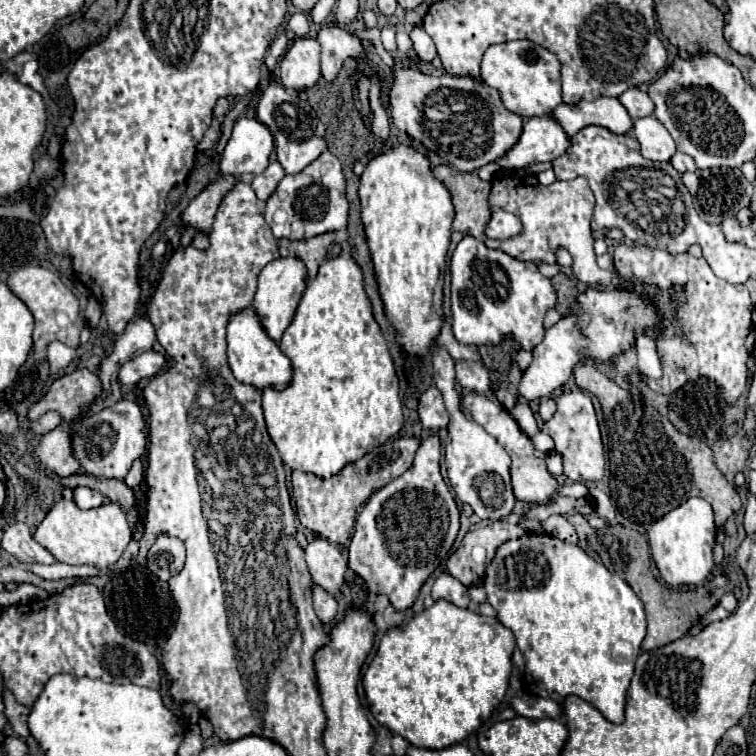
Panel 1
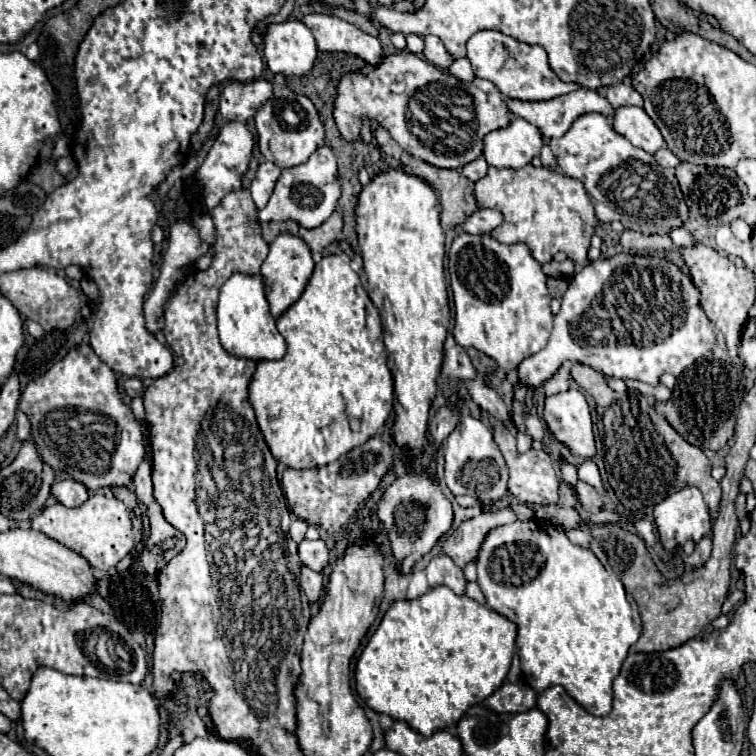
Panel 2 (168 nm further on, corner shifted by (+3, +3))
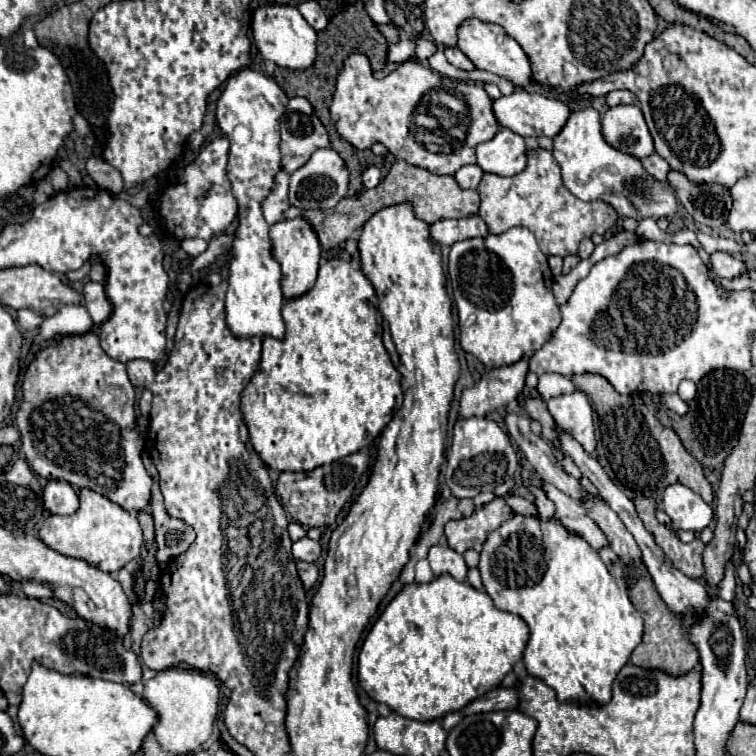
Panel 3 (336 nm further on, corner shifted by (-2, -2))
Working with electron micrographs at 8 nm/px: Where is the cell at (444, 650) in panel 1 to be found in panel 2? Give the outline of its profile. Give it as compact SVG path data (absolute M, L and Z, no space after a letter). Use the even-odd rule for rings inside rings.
M434 586L414 600L396 600L368 640L356 662L356 692L378 714L414 724L418 732L454 726L468 706L480 704L504 682L516 644L516 624L506 616L478 604L466 594L458 596L446 586Z

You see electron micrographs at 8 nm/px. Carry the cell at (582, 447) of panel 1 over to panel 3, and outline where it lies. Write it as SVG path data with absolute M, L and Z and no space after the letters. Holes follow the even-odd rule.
M575 391L569 395L559 395L547 401L549 413L555 423L575 437L587 453L596 449L595 427L593 424L593 409L583 391Z

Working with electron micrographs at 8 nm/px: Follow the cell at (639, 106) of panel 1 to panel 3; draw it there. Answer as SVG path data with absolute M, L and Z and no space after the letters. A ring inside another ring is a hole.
M611 91L607 95L607 105L639 105L639 99L631 91Z

